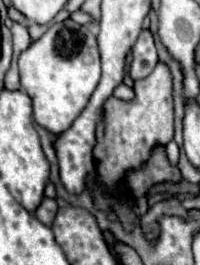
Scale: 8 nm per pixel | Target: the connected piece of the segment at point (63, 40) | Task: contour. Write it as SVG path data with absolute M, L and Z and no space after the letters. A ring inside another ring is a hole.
M72 19L54 23L40 39L22 51L18 67L22 89L32 99L34 121L54 135L62 133L86 107L92 91L100 81L100 55L96 35L90 31L90 27L78 25Z

